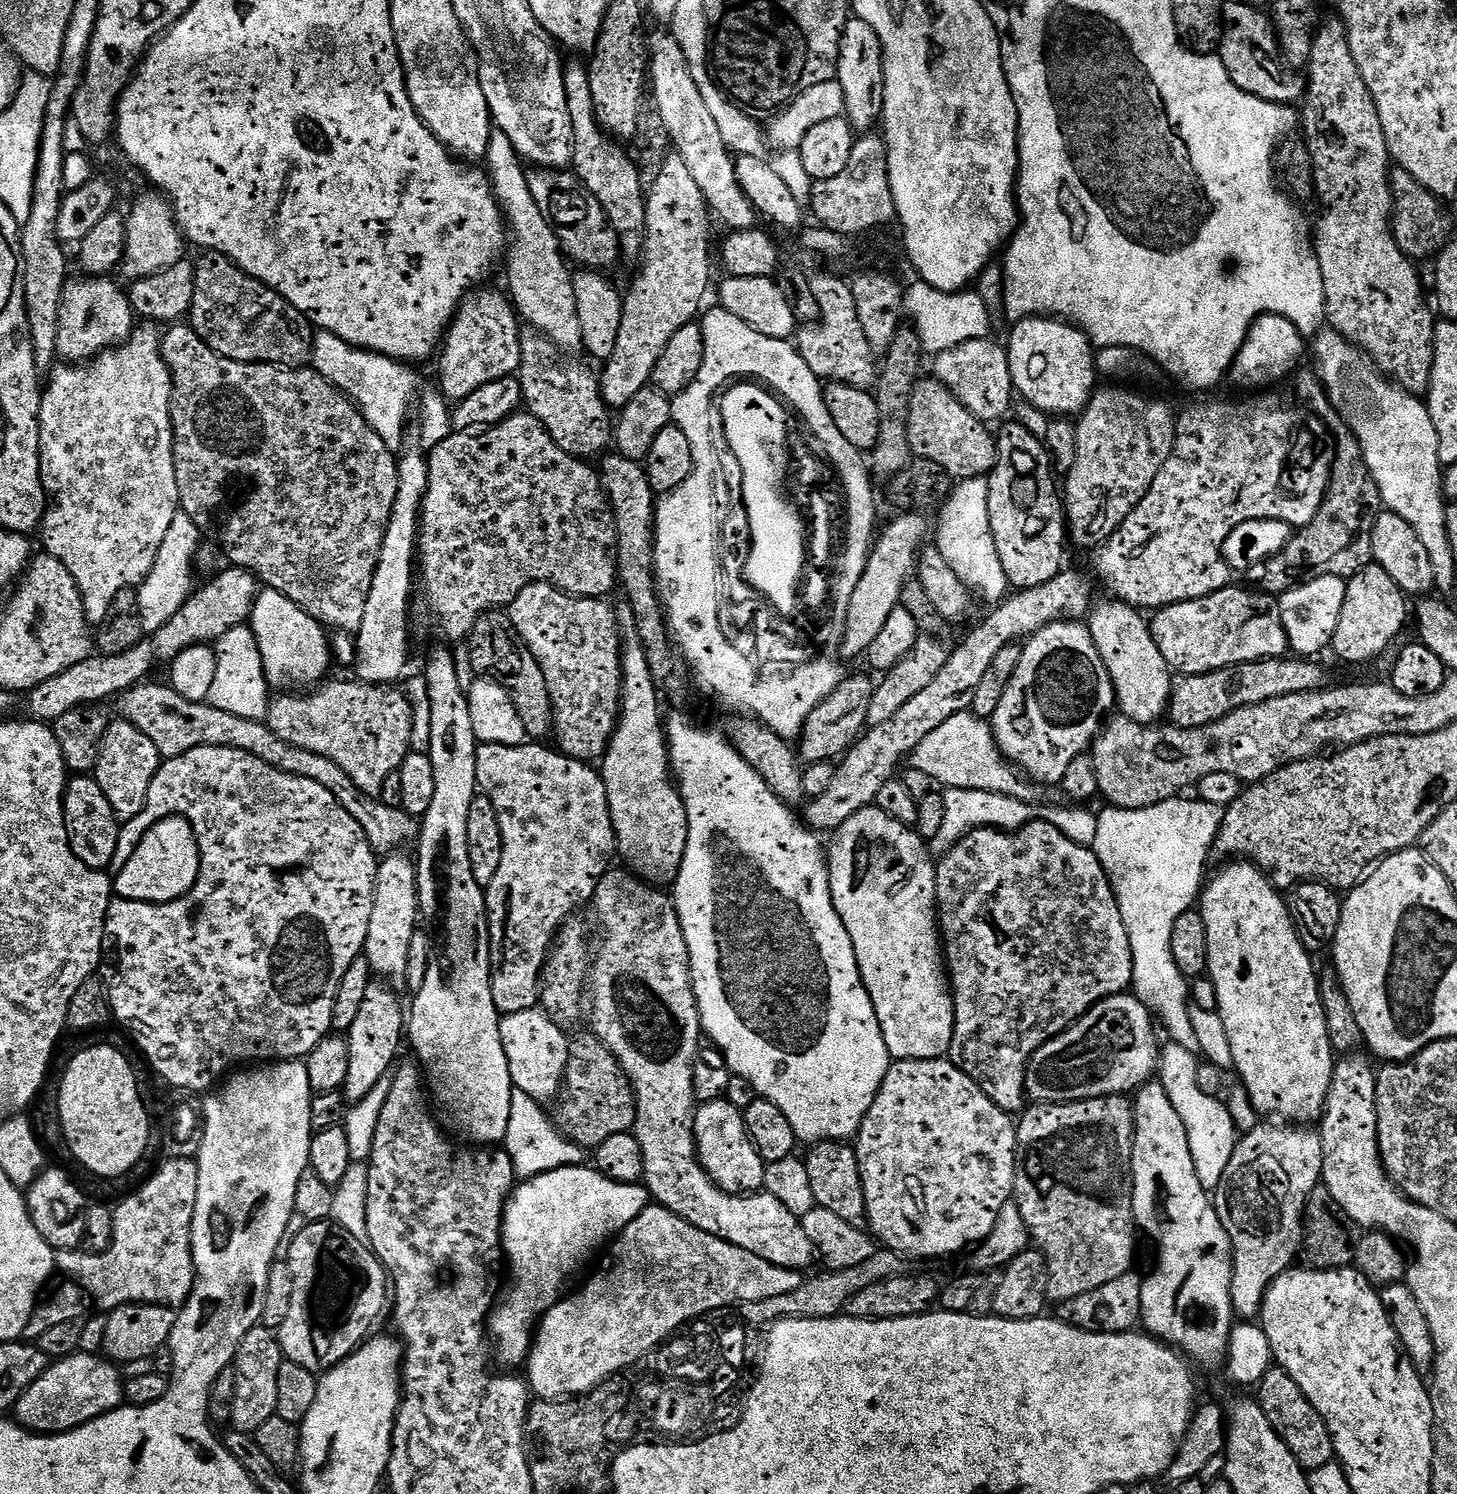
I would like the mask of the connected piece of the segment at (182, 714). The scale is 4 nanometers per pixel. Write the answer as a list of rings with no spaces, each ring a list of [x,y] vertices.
[[[145,682],[136,684],[121,692],[115,701],[119,719],[130,722],[158,746],[158,754],[164,760],[178,758],[195,748],[202,746],[222,746],[242,750],[246,754],[254,754],[254,758],[262,758],[274,770],[282,770],[286,774],[294,774],[302,778],[310,778],[310,782],[318,782],[318,786],[326,786],[334,798],[362,826],[370,846],[374,849],[377,857],[389,856],[391,852],[399,852],[405,846],[417,839],[420,835],[421,821],[412,816],[395,803],[383,804],[383,799],[367,796],[358,786],[354,786],[354,778],[338,766],[330,758],[322,754],[314,754],[314,750],[306,750],[302,746],[290,746],[283,738],[278,738],[274,730],[268,728],[263,720],[251,720],[250,718],[238,718],[235,714],[229,714],[227,710],[218,710],[218,706],[210,706],[206,702],[190,702],[182,698],[167,683],[152,684]]]

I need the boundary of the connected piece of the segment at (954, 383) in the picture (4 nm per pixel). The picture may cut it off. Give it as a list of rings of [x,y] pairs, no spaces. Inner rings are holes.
[[[992,338],[962,342],[953,349],[936,354],[931,362],[936,371],[933,372],[935,379],[941,380],[950,394],[954,394],[954,398],[958,398],[958,402],[970,410],[970,414],[985,422],[1000,422],[1007,417],[1004,415],[1012,408],[1014,389],[1010,378],[1008,350],[1003,343],[995,344]]]

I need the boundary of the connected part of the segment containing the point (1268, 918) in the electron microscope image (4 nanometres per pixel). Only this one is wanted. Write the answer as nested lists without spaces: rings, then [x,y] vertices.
[[[1232,862],[1229,868],[1224,868],[1220,873],[1217,874],[1216,877],[1209,879],[1207,881],[1206,887],[1202,892],[1202,899],[1198,904],[1198,911],[1202,913],[1204,916],[1204,921],[1206,922],[1206,938],[1208,939],[1208,970],[1207,975],[1214,982],[1214,986],[1218,990],[1218,1011],[1220,1017],[1222,1018],[1222,1026],[1226,1026],[1226,1038],[1230,1038],[1230,1054],[1234,1054],[1234,1062],[1232,1063],[1232,1068],[1234,1072],[1237,1072],[1239,1083],[1243,1084],[1244,1089],[1248,1091],[1248,1097],[1250,1098],[1250,1102],[1253,1106],[1256,1107],[1257,1113],[1266,1115],[1268,1118],[1276,1118],[1272,1116],[1285,1116],[1285,1121],[1288,1122],[1308,1122],[1304,1120],[1313,1120],[1313,1122],[1319,1121],[1321,1117],[1324,1115],[1324,1103],[1326,1102],[1326,1098],[1328,1097],[1328,1091],[1330,1090],[1330,1082],[1332,1081],[1332,1071],[1336,1068],[1337,1057],[1334,1055],[1332,1051],[1332,1047],[1330,1046],[1330,1034],[1326,1034],[1326,1014],[1322,1014],[1322,998],[1320,997],[1320,982],[1318,979],[1317,969],[1312,969],[1312,960],[1313,957],[1309,952],[1302,946],[1302,942],[1298,938],[1298,934],[1296,933],[1296,928],[1292,924],[1292,919],[1290,918],[1290,914],[1288,913],[1288,906],[1285,900],[1285,897],[1281,895],[1279,891],[1274,887],[1271,880],[1268,879],[1267,876],[1264,875],[1263,872],[1260,871],[1259,868],[1256,867],[1255,864],[1251,862]]]

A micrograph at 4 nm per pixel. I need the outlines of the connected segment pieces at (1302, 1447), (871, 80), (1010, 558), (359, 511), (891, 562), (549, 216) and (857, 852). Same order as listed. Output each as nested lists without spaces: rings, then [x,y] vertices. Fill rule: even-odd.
[[[1278,1366],[1269,1368],[1267,1374],[1260,1379],[1258,1391],[1262,1414],[1266,1414],[1268,1424],[1274,1426],[1278,1438],[1282,1438],[1284,1446],[1290,1450],[1290,1454],[1300,1463],[1301,1468],[1313,1472],[1333,1463],[1336,1454],[1334,1442],[1322,1414],[1318,1414],[1314,1406],[1310,1406],[1310,1398],[1302,1394],[1298,1382],[1294,1382],[1294,1378],[1286,1374],[1286,1370]]]
[[[849,18],[842,30],[842,42],[840,43],[840,57],[836,63],[837,82],[842,86],[844,95],[844,116],[852,125],[853,132],[857,134],[868,134],[872,128],[881,123],[884,115],[884,55],[878,42],[878,34],[874,34],[871,26],[866,26],[859,18]]]
[[[1004,422],[999,425],[1000,432],[996,436],[996,464],[988,476],[988,505],[990,506],[990,530],[994,534],[994,546],[998,550],[998,558],[1002,558],[1002,570],[1006,570],[1006,578],[1013,589],[1023,590],[1025,588],[1040,588],[1046,582],[1050,582],[1062,570],[1060,564],[1064,560],[1064,540],[1066,544],[1066,517],[1061,493],[1058,491],[1058,484],[1052,481],[1054,477],[1054,465],[1048,451],[1044,449],[1043,439],[1036,436],[1024,424],[1008,424]]]
[[[184,322],[173,323],[163,333],[160,349],[172,375],[172,434],[174,437],[172,449],[180,511],[190,514],[190,518],[194,518],[196,524],[207,526],[212,520],[212,515],[224,504],[224,491],[227,490],[228,483],[238,479],[239,476],[249,480],[252,483],[252,493],[245,498],[244,505],[229,518],[228,525],[224,528],[224,556],[228,559],[225,561],[237,568],[255,572],[261,585],[286,594],[290,602],[306,610],[306,614],[310,614],[329,629],[337,628],[335,631],[340,634],[359,632],[362,626],[362,614],[366,611],[366,598],[370,598],[370,582],[374,582],[374,570],[378,566],[380,547],[386,538],[386,526],[394,510],[394,498],[398,498],[400,469],[397,457],[386,446],[386,442],[378,438],[378,434],[360,413],[360,409],[311,366],[286,368],[275,364],[243,364],[237,360],[231,360],[217,354],[191,326]]]
[[[900,514],[893,524],[883,525],[882,535],[873,543],[872,553],[868,555],[866,570],[854,588],[854,598],[850,598],[850,610],[844,627],[844,640],[840,643],[840,656],[845,661],[855,656],[863,657],[867,653],[870,642],[878,638],[882,626],[886,626],[886,618],[895,608],[900,607],[899,595],[903,583],[916,571],[918,553],[929,539],[930,524],[920,514]],[[884,532],[884,537],[883,536]],[[848,659],[848,660],[847,660]]]
[[[533,167],[528,172],[528,185],[530,194],[534,194],[534,202],[538,202],[538,210],[542,210],[542,218],[550,222],[560,239],[565,257],[573,265],[581,264],[579,267],[584,270],[608,270],[604,268],[621,263],[618,237],[610,226],[606,210],[602,210],[602,202],[598,202],[598,198],[586,190],[575,171]]]
[[[874,806],[846,818],[831,840],[826,859],[834,910],[850,934],[860,981],[874,1002],[889,1057],[893,1061],[947,1057],[956,1015],[946,983],[936,910],[936,864],[929,845],[919,832]]]

